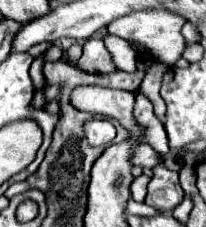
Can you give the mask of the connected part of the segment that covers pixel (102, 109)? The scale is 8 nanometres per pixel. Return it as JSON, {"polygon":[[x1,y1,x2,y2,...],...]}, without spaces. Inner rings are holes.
{"polygon":[[81,85,71,91,71,105,75,109,117,119,127,131,131,131,131,141,141,141,139,131,133,119,133,105,135,105,135,93,121,91,121,89,109,89,109,87,93,87,93,85]]}

